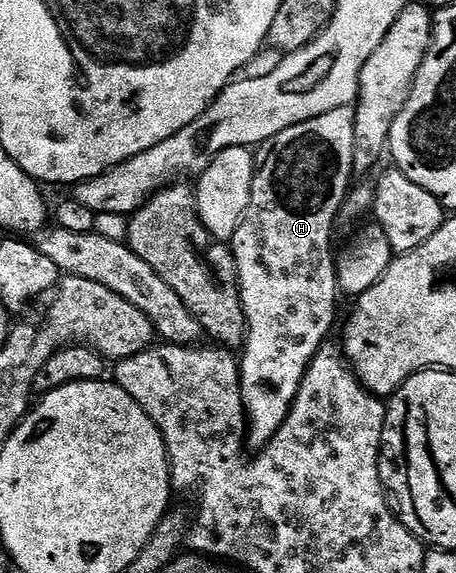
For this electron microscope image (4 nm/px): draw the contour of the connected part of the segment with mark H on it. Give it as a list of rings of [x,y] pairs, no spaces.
[[[353,107],[328,110],[328,114],[320,114],[320,118],[308,118],[308,122],[288,126],[288,130],[280,130],[276,138],[257,149],[250,205],[232,241],[238,293],[246,315],[246,343],[240,352],[240,371],[242,405],[246,411],[251,449],[265,448],[276,430],[284,426],[312,358],[331,339],[340,289],[336,256],[333,251],[330,253],[330,239],[334,236],[338,212],[356,176],[355,150]]]

